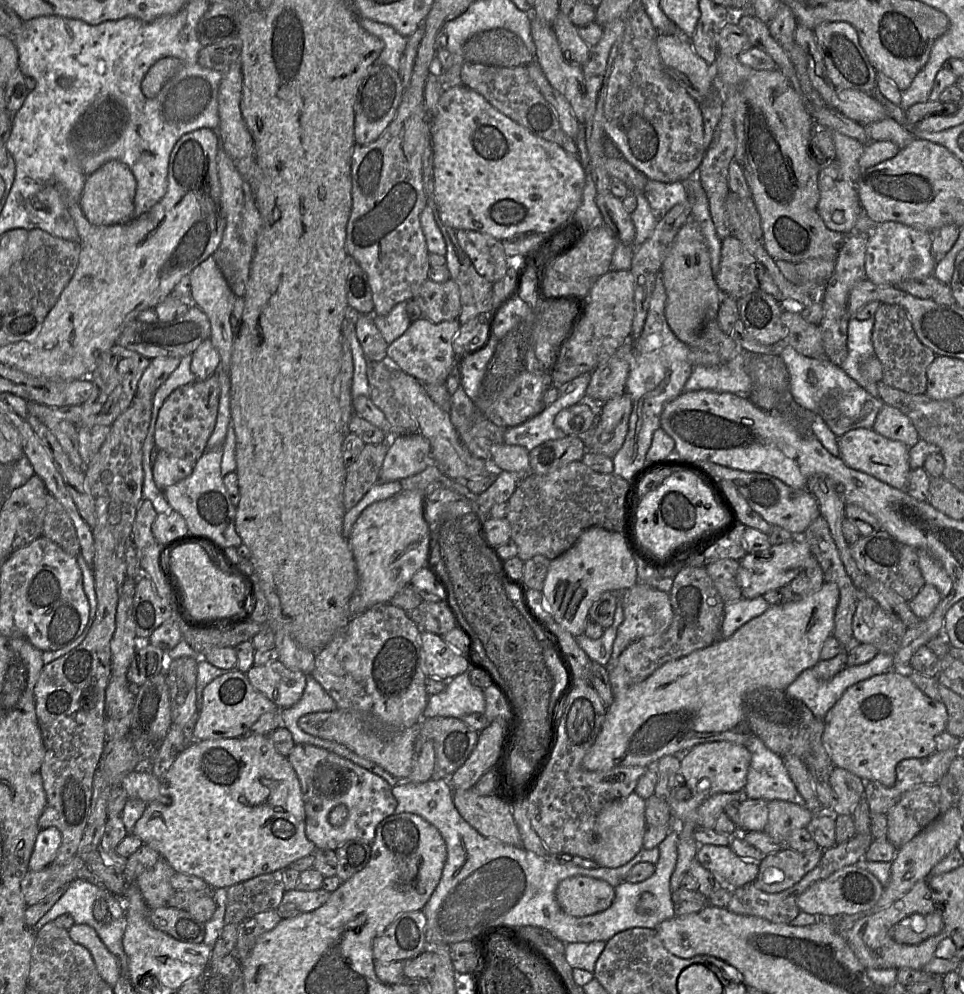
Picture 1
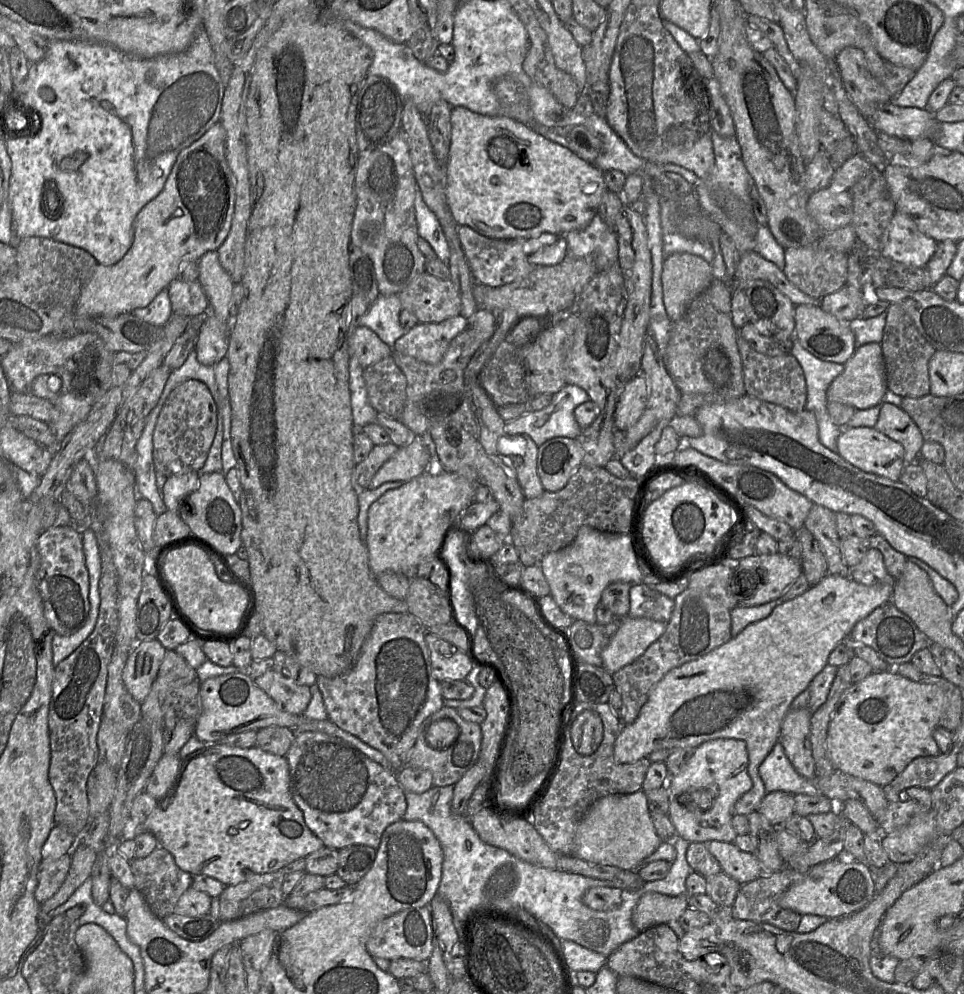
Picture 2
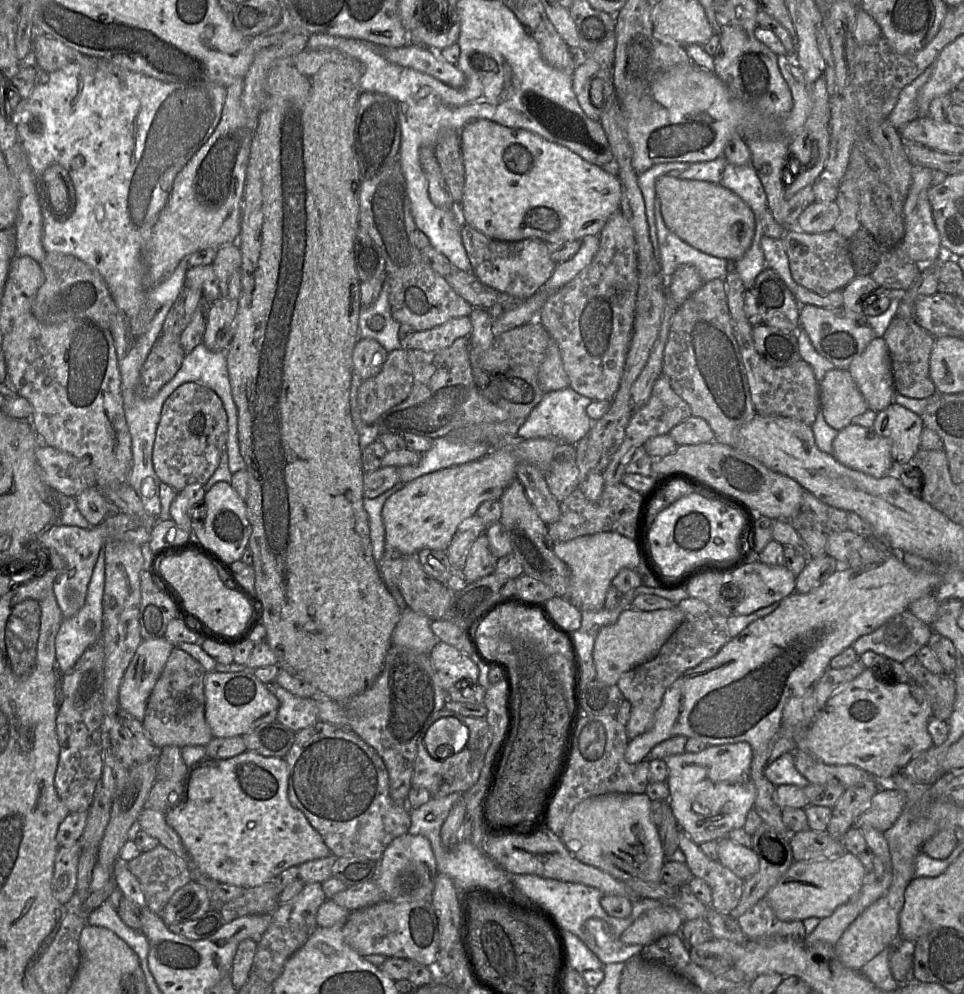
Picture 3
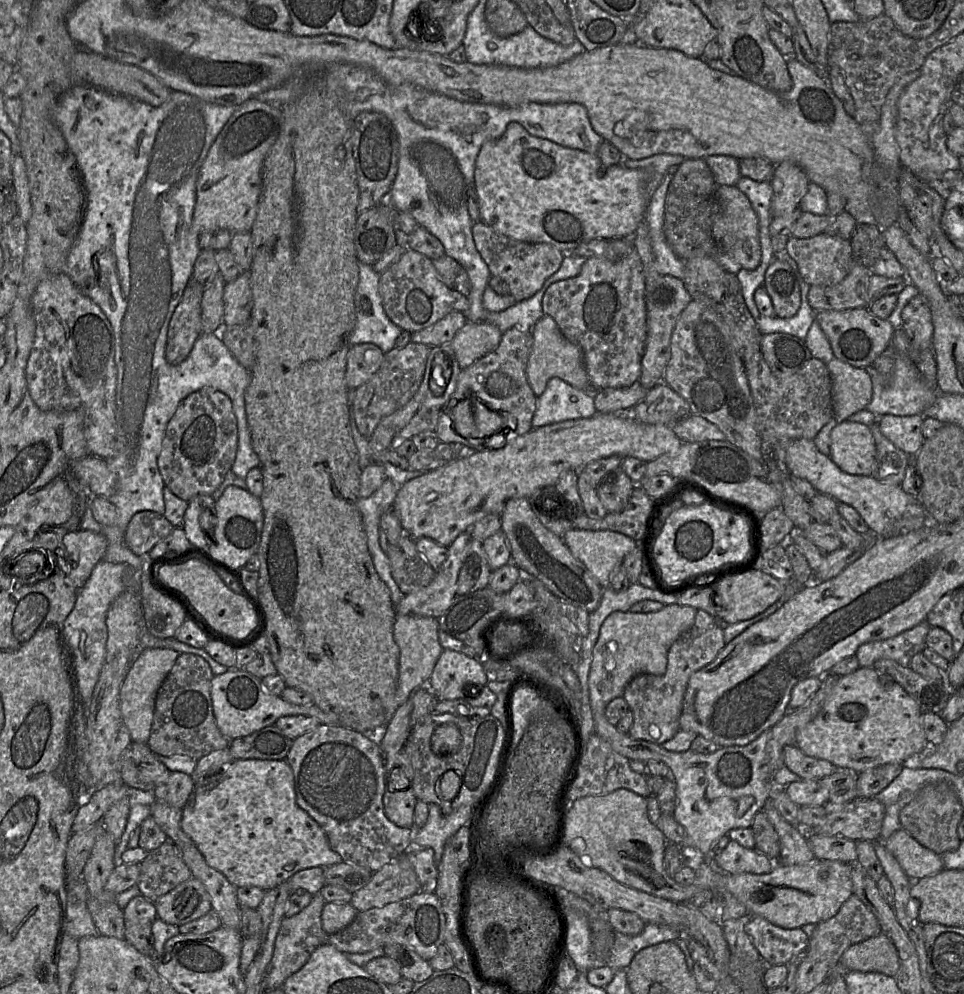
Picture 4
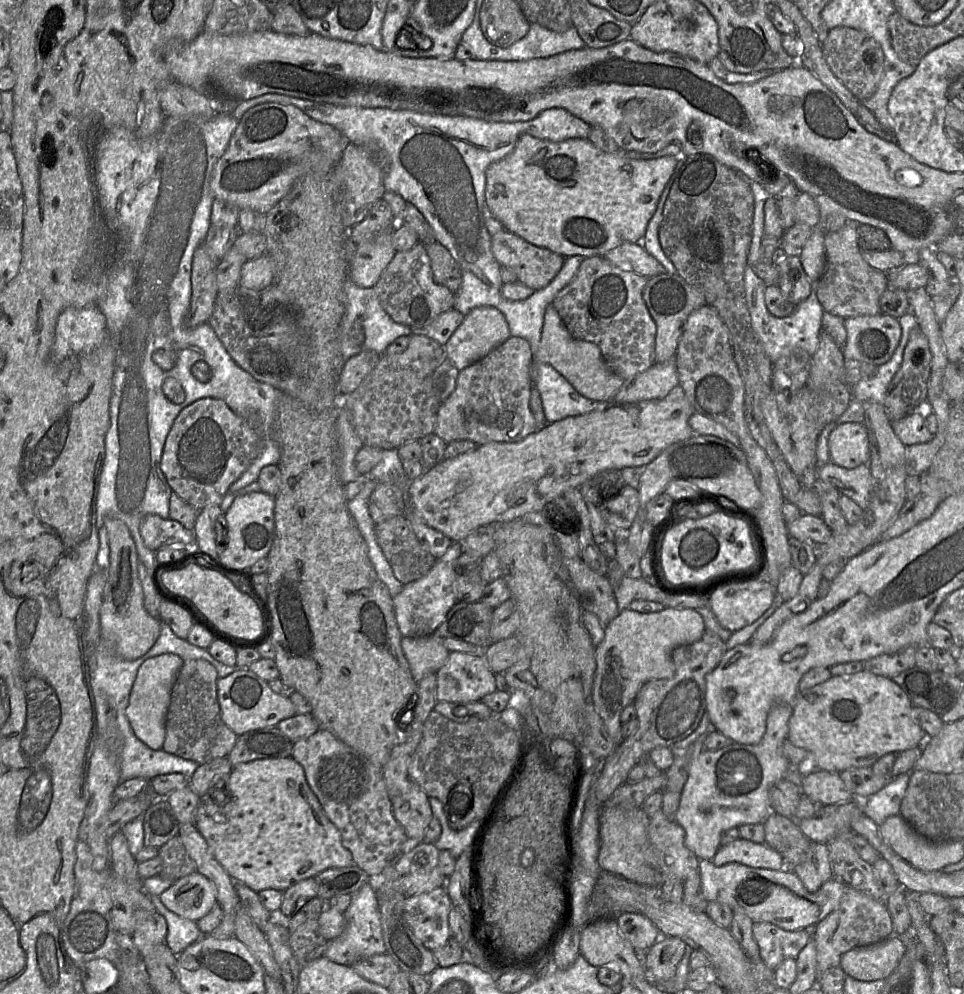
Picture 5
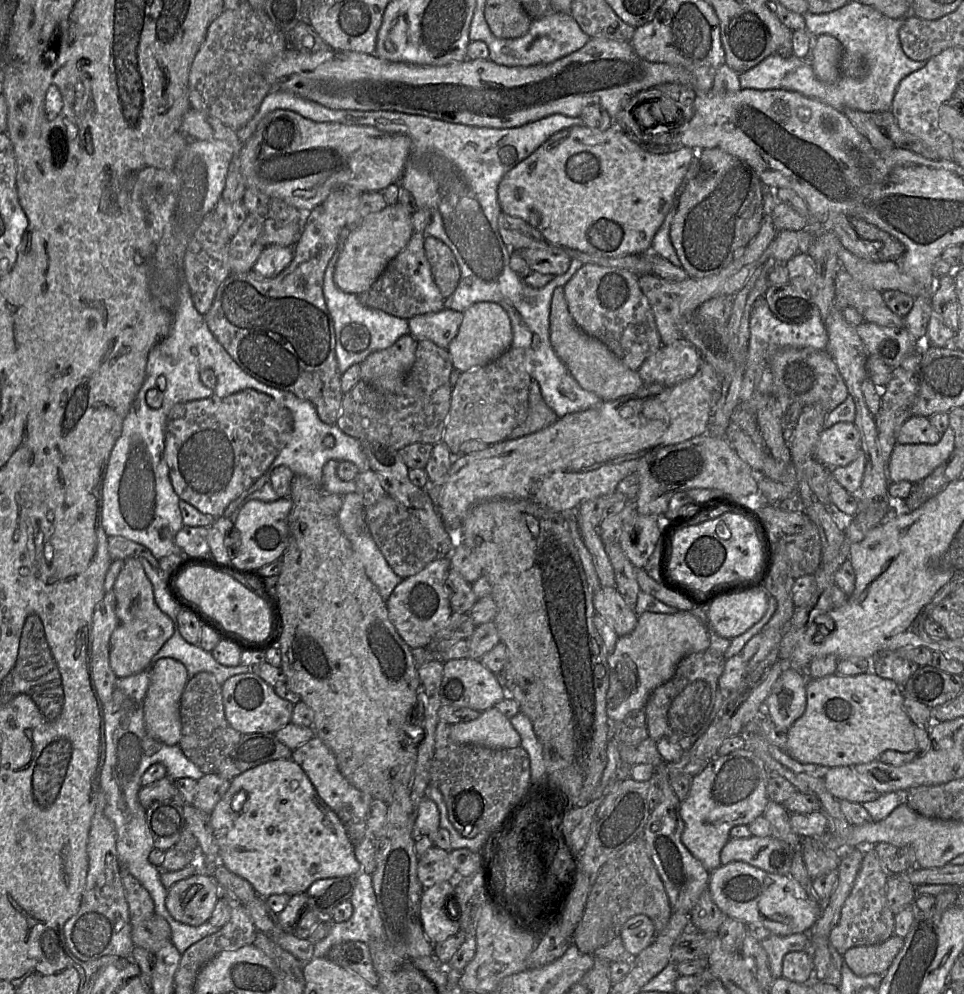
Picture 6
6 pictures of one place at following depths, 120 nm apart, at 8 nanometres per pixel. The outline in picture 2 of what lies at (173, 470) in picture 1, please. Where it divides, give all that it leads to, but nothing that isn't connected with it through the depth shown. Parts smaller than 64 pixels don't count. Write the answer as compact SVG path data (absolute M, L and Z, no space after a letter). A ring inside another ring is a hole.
M191 471L187 473L171 475L167 477L162 488L162 499L168 510L180 514L183 505L190 511L190 505L185 498L195 491L199 486L199 472Z

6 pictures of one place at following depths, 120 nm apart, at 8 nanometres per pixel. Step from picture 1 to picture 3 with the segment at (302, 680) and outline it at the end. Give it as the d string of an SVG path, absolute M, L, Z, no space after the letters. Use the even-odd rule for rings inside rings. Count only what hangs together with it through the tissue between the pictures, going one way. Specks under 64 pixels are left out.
M276 682L266 685L279 701L276 721L293 732L308 728L319 721L317 716L317 703L315 698L300 698Z

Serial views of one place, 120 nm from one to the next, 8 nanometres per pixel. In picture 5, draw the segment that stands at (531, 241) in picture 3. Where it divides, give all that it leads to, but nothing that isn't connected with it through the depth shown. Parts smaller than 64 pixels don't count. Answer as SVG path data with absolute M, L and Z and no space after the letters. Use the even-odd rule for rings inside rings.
M506 230L491 236L491 250L501 267L513 270L517 275L517 281L535 291L541 290L549 284L559 273L565 261L564 256L547 248L533 245Z

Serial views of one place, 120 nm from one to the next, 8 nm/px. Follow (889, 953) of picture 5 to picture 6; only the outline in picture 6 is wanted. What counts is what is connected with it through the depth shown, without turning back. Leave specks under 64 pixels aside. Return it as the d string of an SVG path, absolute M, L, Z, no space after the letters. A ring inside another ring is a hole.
M892 935L886 941L870 946L858 946L845 952L843 961L857 976L883 975L904 945L904 938Z

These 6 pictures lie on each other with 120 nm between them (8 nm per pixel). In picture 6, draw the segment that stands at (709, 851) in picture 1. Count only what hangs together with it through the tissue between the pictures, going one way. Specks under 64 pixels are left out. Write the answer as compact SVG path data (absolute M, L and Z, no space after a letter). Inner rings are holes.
M773 836L731 838L721 851L721 864L739 861L766 872L790 875L795 850Z

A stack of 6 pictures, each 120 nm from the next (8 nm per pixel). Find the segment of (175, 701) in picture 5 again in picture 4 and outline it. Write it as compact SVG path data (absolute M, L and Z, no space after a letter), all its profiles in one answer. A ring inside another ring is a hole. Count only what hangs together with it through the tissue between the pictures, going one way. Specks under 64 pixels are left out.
M181 653L177 657L156 695L147 745L157 756L183 755L198 761L215 750L229 748L230 740L221 734L213 713L213 677L210 665L201 656Z

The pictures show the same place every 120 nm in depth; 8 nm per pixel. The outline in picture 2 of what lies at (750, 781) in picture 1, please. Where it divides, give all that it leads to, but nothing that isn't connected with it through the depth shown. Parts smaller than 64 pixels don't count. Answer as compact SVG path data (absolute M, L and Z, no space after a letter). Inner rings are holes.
M777 743L759 767L767 793L783 791L792 795L819 795L820 791L813 780L801 776Z

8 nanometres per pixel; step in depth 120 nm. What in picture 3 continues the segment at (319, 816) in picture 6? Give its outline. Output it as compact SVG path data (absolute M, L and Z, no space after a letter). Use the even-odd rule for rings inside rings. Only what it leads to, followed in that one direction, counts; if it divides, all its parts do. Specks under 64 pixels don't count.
M249 751L225 760L204 757L187 769L180 800L165 814L165 820L179 835L200 875L248 889L273 881L290 867L331 854L306 816L290 803L288 779L289 767L284 758L264 757Z

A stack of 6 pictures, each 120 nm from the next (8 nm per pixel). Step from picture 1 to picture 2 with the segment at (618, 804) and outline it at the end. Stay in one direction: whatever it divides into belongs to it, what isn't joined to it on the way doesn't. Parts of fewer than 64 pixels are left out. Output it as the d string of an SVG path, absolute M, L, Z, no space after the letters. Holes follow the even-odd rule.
M642 790L632 794L612 794L599 798L586 810L580 819L573 842L573 856L582 860L637 871L643 860L662 843L652 823L646 793Z

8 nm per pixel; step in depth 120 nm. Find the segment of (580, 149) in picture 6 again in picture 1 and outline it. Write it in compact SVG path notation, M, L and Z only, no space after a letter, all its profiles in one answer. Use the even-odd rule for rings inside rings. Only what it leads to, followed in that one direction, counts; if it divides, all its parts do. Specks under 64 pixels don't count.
M465 85L443 89L435 113L428 115L428 123L432 146L434 199L442 222L454 230L473 230L490 235L500 241L526 233L543 233L563 238L565 235L563 233L575 221L573 215L581 204L586 183L586 171L577 158L570 155L558 144L543 139L516 123L493 107L482 95Z

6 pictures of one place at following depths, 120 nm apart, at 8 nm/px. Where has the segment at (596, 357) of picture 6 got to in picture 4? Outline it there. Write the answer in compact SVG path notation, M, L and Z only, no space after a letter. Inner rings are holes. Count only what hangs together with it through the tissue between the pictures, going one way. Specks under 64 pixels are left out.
M544 315L534 326L532 335L533 347L526 367L526 376L537 397L543 394L548 381L553 377L562 379L574 388L595 394L597 389L593 388L587 375L582 350L563 336L552 317Z

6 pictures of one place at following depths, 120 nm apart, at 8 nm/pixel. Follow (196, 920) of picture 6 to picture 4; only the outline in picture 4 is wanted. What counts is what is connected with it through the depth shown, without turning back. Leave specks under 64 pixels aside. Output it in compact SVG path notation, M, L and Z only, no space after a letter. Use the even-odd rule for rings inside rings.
M191 877L154 901L157 918L181 926L212 910L210 896L198 879Z

